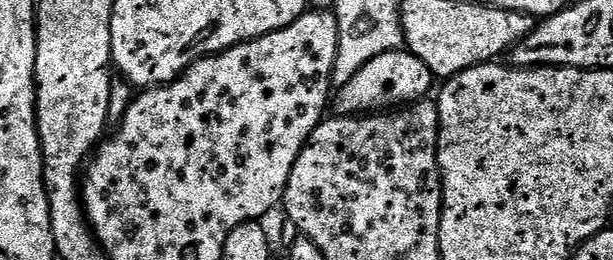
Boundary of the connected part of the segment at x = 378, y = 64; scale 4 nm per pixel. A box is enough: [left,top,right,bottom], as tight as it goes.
[334,53,432,117]

